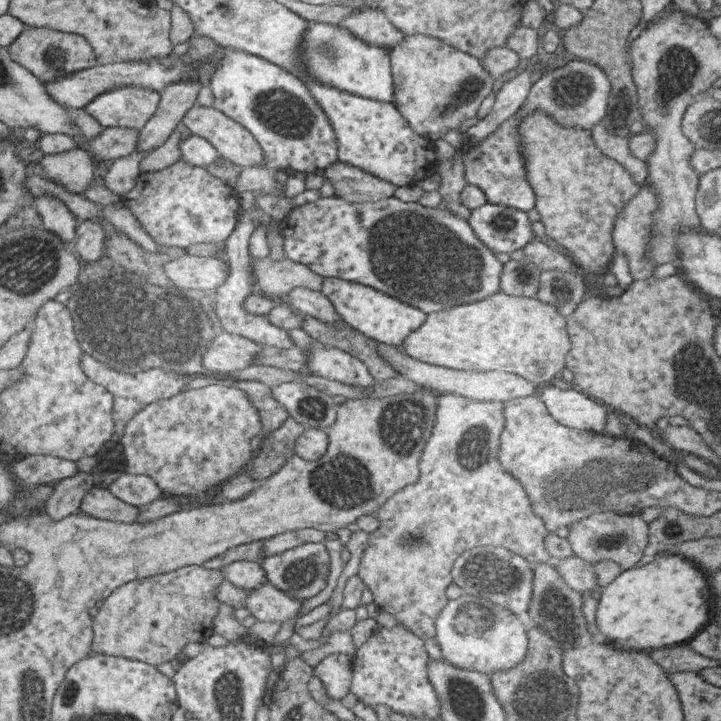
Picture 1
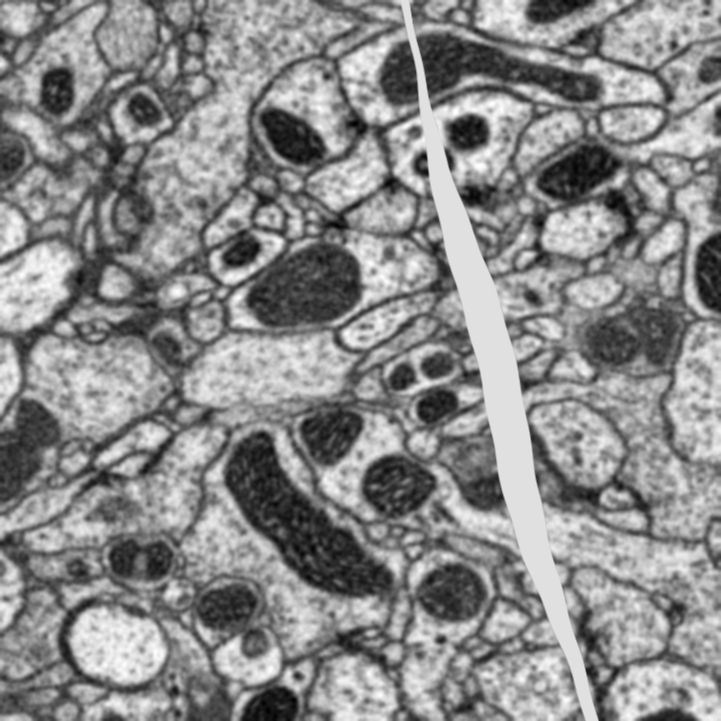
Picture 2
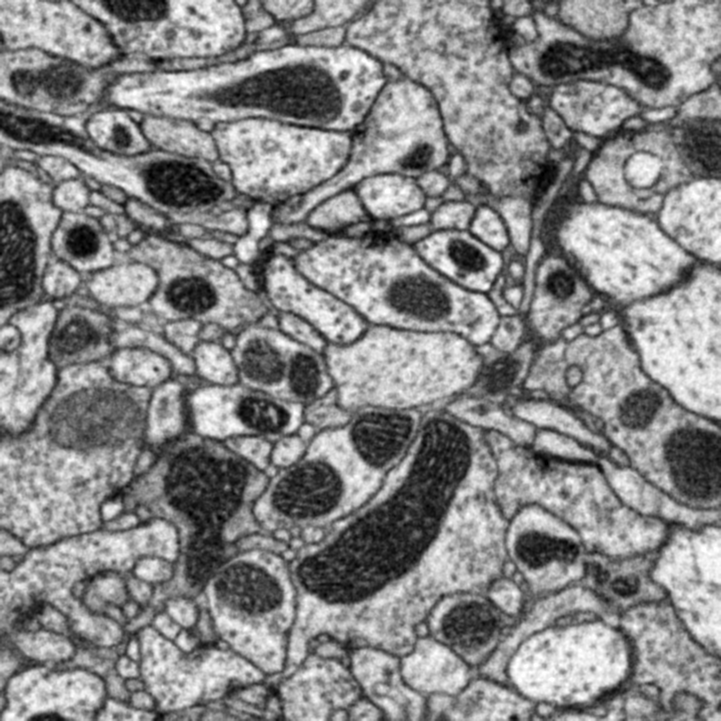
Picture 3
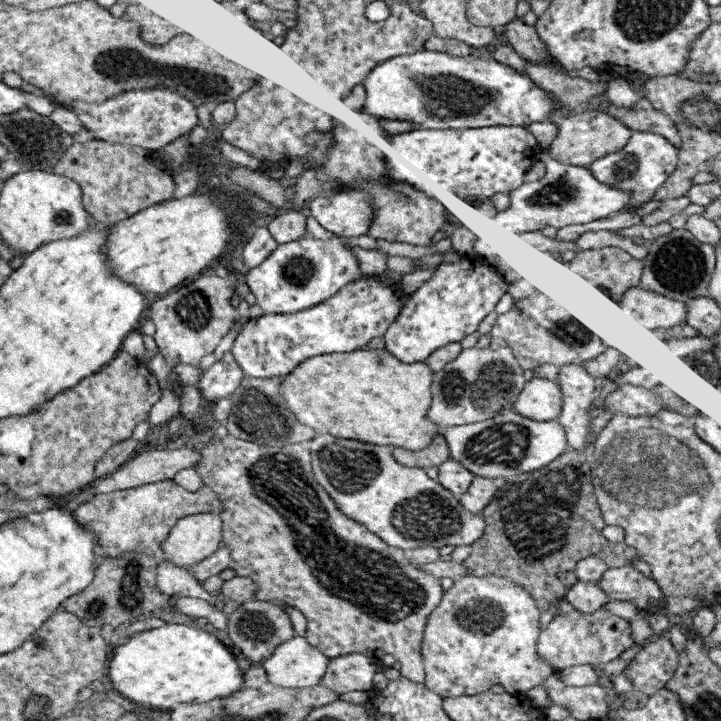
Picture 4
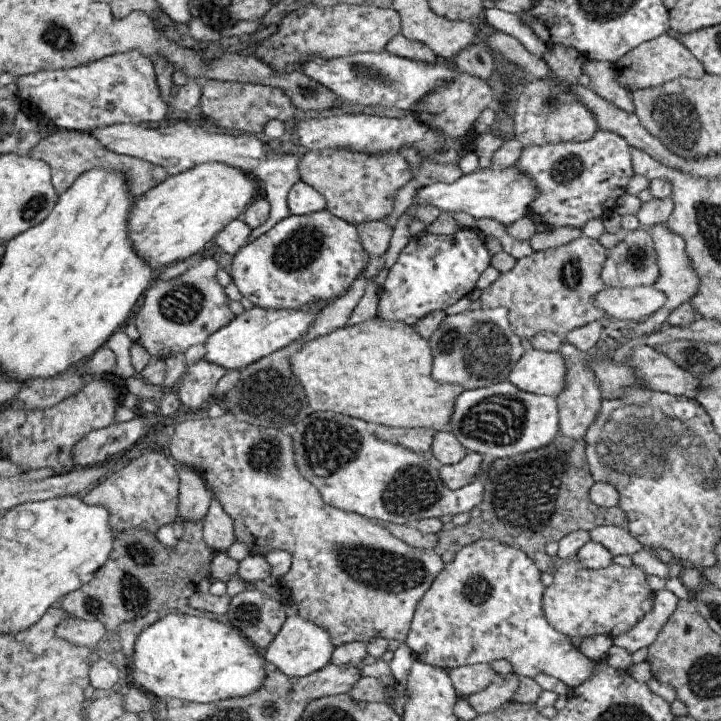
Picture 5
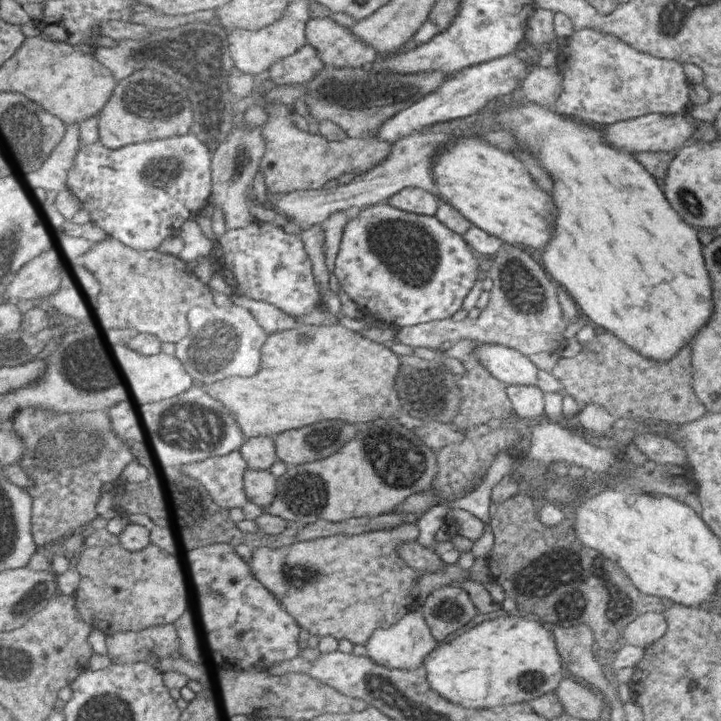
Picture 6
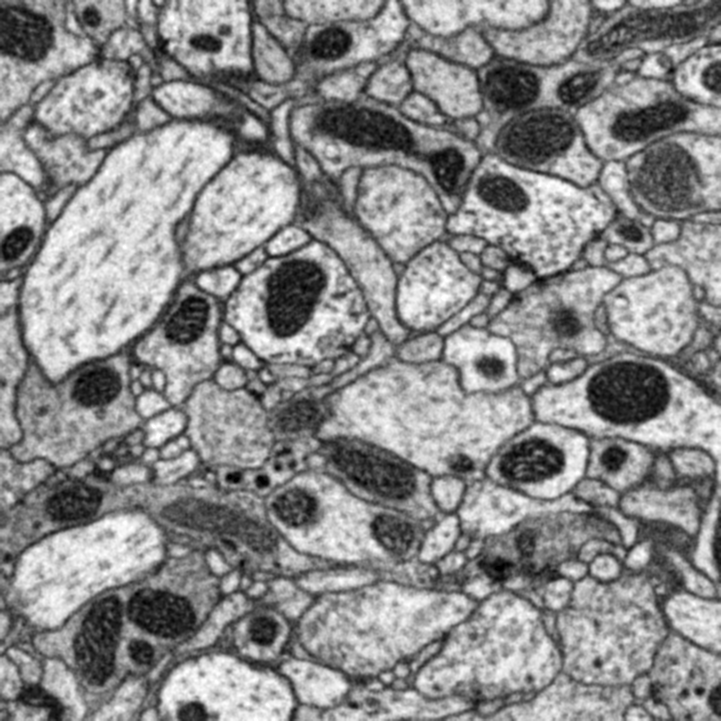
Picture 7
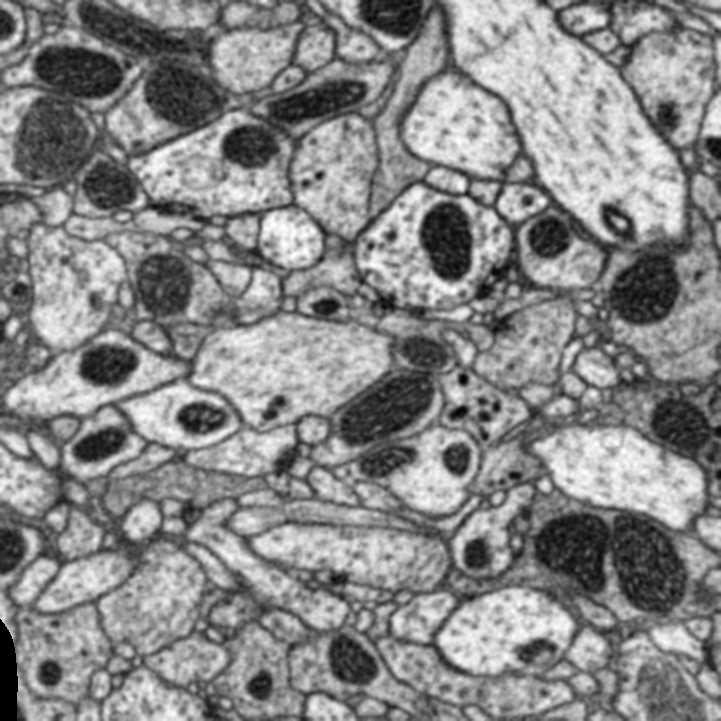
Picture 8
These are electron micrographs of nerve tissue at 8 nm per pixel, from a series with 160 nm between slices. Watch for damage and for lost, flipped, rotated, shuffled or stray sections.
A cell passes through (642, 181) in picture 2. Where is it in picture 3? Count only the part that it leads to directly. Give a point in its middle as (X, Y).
(74, 195)

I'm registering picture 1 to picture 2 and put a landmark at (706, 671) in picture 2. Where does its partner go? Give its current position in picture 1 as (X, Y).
(56, 667)

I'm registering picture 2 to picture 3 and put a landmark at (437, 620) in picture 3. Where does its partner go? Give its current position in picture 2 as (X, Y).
(250, 606)

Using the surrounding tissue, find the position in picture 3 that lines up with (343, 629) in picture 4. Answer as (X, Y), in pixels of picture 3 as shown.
(378, 616)

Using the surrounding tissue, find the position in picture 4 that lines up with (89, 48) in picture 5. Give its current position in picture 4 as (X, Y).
(122, 59)

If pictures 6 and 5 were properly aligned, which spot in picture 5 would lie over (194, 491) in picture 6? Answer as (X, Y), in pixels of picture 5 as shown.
(512, 485)

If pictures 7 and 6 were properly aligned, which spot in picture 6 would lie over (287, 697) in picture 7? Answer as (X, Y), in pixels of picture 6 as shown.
(416, 660)

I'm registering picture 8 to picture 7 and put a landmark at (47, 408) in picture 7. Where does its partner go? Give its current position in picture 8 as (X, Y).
(691, 321)

